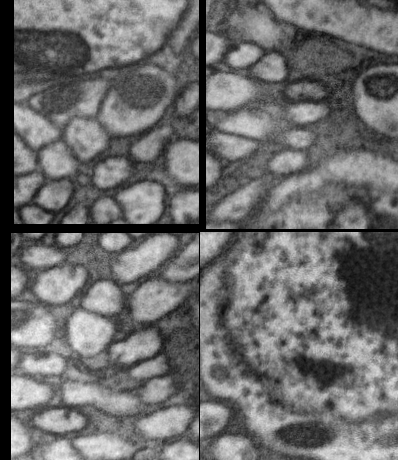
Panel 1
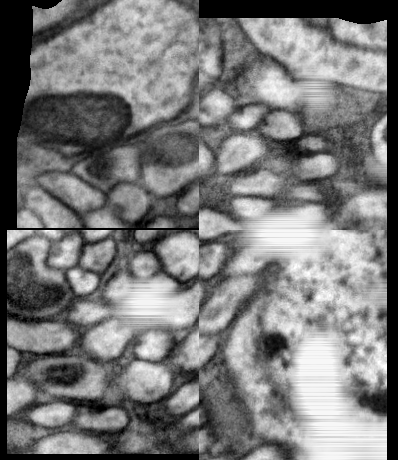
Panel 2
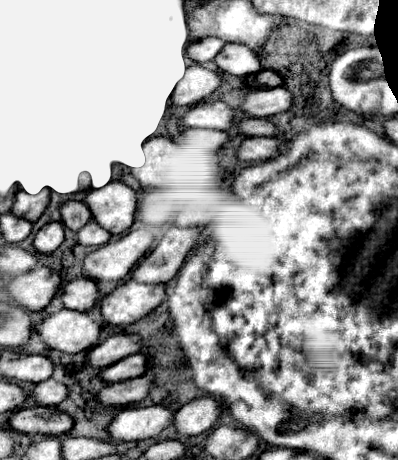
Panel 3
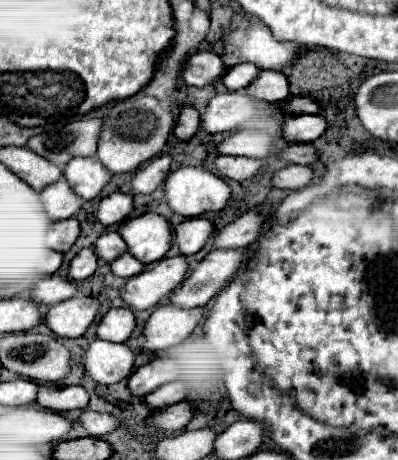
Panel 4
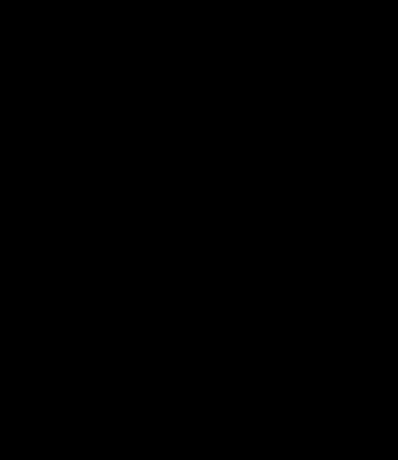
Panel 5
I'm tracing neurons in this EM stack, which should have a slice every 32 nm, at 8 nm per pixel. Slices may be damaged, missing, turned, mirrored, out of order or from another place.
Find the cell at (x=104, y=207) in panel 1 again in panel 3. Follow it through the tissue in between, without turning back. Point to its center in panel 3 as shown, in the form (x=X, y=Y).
(x=74, y=214)

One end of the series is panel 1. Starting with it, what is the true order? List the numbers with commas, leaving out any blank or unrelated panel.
1, 4, 2, 3

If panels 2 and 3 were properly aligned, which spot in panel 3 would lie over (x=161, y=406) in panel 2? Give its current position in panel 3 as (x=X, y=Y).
(x=88, y=356)

